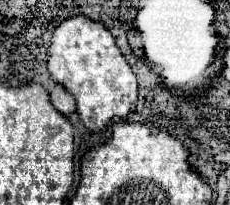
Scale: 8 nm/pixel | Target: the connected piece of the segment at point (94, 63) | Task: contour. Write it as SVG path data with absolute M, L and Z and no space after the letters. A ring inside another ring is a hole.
M71 16L57 26L47 50L49 74L65 86L75 102L83 124L93 132L103 132L111 118L125 118L135 110L137 78L119 52L113 34L91 18Z

